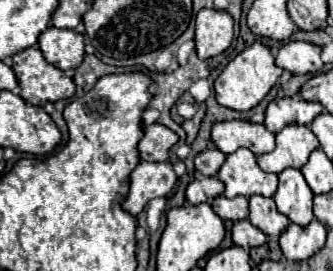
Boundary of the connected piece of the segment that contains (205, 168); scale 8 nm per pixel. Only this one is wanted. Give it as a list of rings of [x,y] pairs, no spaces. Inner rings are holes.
[[[209,146],[195,156],[195,168],[205,176],[215,176],[221,168],[221,162],[225,162],[225,154],[215,146]]]

